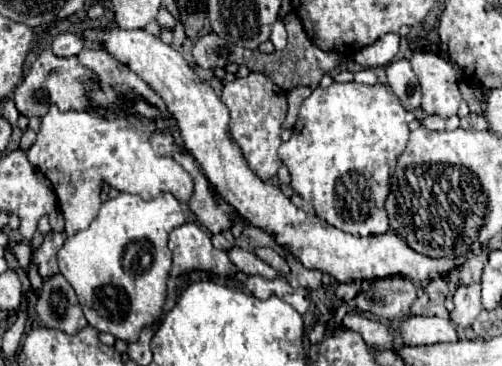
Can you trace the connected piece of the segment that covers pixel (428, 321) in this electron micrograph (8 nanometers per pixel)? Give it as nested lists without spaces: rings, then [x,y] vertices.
[[[409,316],[401,324],[401,336],[407,346],[429,346],[439,342],[457,342],[459,332],[451,320]]]

